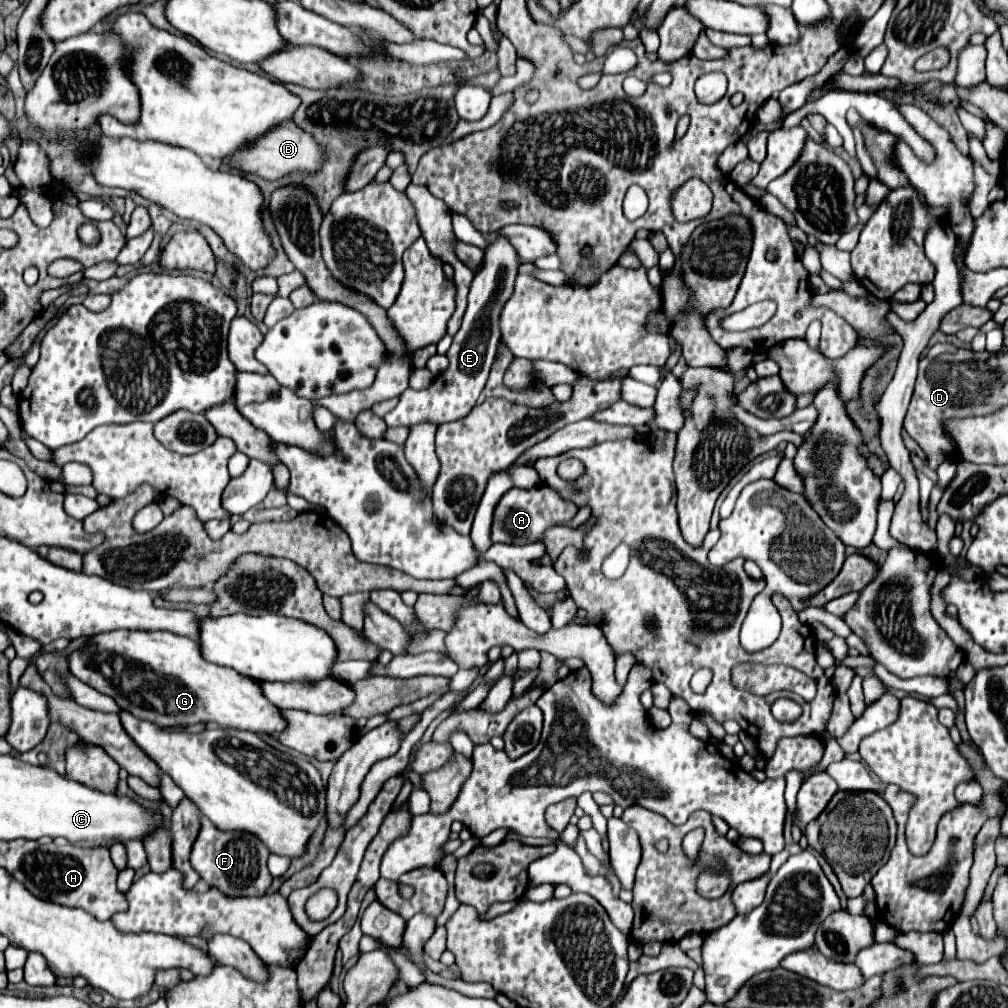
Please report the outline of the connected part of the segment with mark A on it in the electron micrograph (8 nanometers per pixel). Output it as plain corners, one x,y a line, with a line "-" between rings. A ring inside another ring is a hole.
539,485
535,489
519,489
513,487
495,507
495,519
493,519
493,531
491,539
493,543
513,543
513,545
525,545
535,543
543,537
543,531
547,527
553,527
557,523
565,523
573,519
577,513
577,505
563,501
553,489
547,485

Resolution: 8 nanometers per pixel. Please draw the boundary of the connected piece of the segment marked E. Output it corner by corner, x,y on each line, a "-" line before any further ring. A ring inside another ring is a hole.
501,237
495,243
489,243
489,249
485,253
485,265
473,279
469,295
467,295
467,311
463,315
463,325
455,333
453,343
447,351
449,369
443,375
443,385
435,385
435,381
433,381
433,385
423,391
405,389
405,393
401,393
401,397
399,397
397,407
383,417
389,427
395,427
395,425
411,427
411,425
423,423
423,421
441,425
441,423
457,421
457,419
463,419
469,415
469,411
475,407
475,403
487,383
489,369
495,359
495,351
497,351
499,337
501,337
499,335
499,317
501,317
503,305
507,303
507,299
513,293
513,281
517,277
517,267
519,267
517,253
507,239

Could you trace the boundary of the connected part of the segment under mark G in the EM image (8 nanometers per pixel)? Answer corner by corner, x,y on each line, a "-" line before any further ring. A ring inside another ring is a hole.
129,629
97,633
81,649
71,651
67,663
77,679
113,697
121,709
161,727
189,727
205,721
253,733
285,729
279,709
269,705
255,679
207,663
189,637

